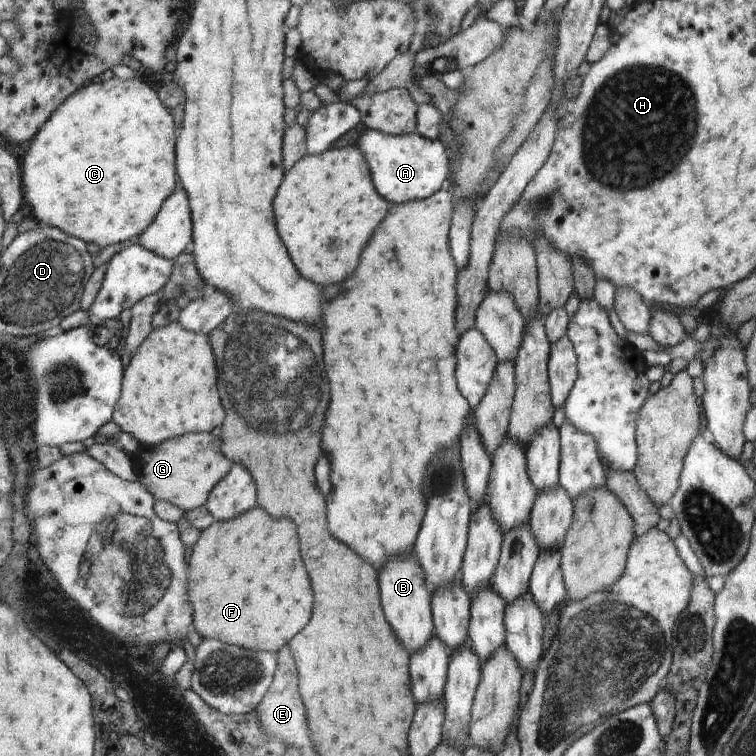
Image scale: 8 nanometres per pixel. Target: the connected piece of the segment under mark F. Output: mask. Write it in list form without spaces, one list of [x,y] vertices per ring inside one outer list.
[[[260,506],[254,508],[254,512],[246,512],[246,516],[238,516],[238,520],[236,518],[225,521],[215,520],[206,530],[200,531],[199,539],[193,547],[189,562],[189,596],[194,596],[194,628],[202,636],[206,634],[206,638],[218,638],[222,642],[228,642],[228,644],[234,644],[240,648],[270,651],[276,654],[284,644],[288,644],[308,624],[310,614],[312,614],[312,606],[314,606],[312,586],[310,586],[310,578],[308,578],[308,572],[304,568],[304,562],[300,558],[294,522],[286,520],[286,518],[272,518]]]

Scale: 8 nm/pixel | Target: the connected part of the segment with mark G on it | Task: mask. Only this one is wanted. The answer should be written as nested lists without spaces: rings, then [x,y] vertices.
[[[195,432],[168,439],[154,447],[143,446],[137,453],[137,481],[143,484],[148,492],[153,493],[156,501],[166,501],[181,508],[184,512],[204,506],[208,502],[213,488],[229,474],[233,462],[221,451],[221,438],[211,432]]]

